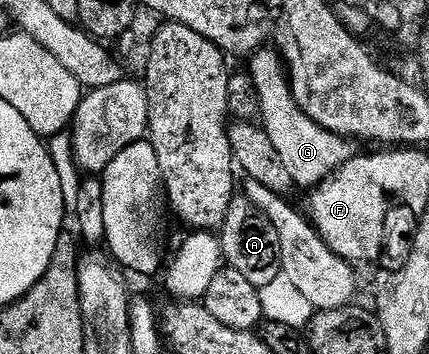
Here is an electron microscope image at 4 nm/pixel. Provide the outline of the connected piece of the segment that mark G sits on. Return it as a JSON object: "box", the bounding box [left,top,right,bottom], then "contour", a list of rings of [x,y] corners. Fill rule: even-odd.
{"box":[249,50,352,190],"contour":[[[260,50],[249,60],[249,71],[261,102],[261,127],[273,144],[273,150],[277,150],[281,162],[285,162],[285,170],[289,170],[292,185],[299,187],[300,184],[306,190],[314,190],[320,182],[328,180],[343,163],[351,159],[352,141],[325,130],[299,109],[280,53],[267,51]]]}

